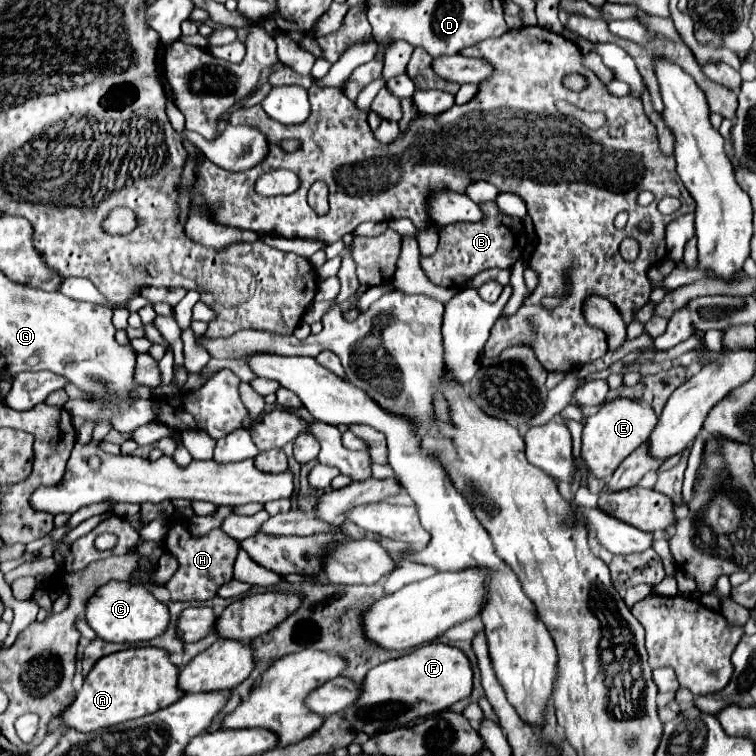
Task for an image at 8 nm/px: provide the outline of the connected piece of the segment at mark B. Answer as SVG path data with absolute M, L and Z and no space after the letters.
M493 202L481 204L481 210L485 214L481 222L452 223L444 227L439 234L437 252L429 258L421 258L421 268L433 284L459 288L481 270L511 268L519 260L527 242L521 220L503 214Z

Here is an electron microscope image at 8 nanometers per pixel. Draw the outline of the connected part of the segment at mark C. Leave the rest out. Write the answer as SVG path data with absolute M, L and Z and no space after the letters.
M111 580L99 586L99 590L87 600L85 620L95 630L95 634L105 642L137 644L137 642L147 642L157 638L167 628L169 612L167 606L149 592L149 588L131 582Z

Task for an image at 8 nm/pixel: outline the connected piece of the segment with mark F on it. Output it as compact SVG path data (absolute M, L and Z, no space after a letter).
M429 642L409 654L371 668L363 680L359 698L341 712L341 718L359 734L371 734L373 730L393 724L411 724L433 712L443 712L457 700L469 696L471 684L473 670L467 656L459 648Z

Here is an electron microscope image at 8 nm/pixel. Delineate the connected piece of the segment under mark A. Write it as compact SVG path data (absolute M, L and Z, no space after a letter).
M131 646L121 652L103 656L87 674L77 698L67 710L59 714L67 728L79 732L93 732L99 728L115 726L125 720L153 714L177 702L183 692L177 688L179 670L169 662L167 652L155 646Z

